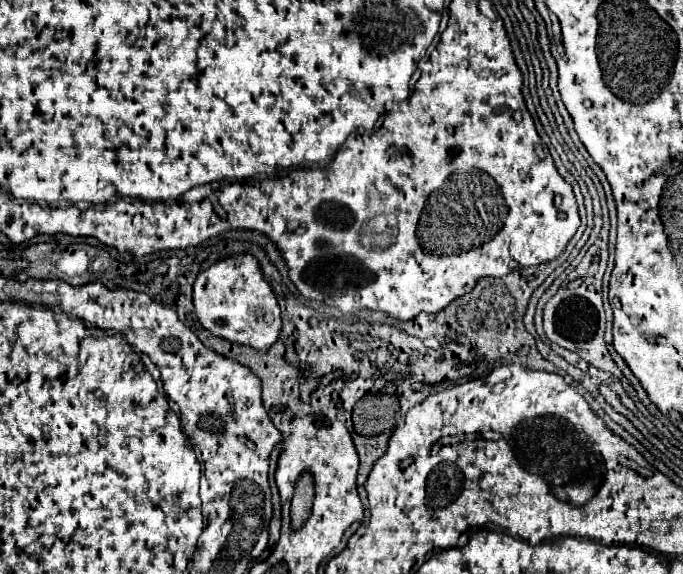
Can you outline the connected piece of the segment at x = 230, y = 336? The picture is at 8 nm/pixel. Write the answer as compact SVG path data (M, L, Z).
M252 255L228 257L202 271L194 283L194 309L200 325L206 331L256 351L268 351L282 333L278 301Z

